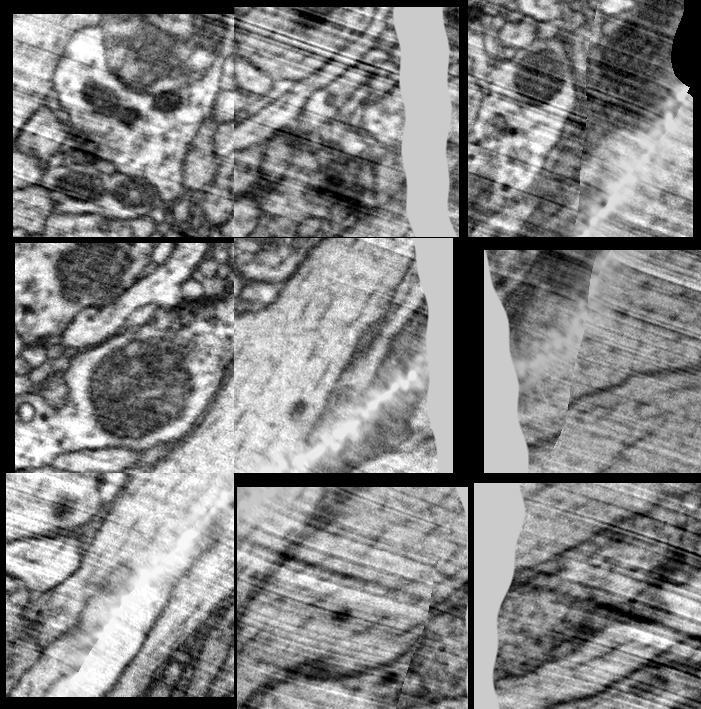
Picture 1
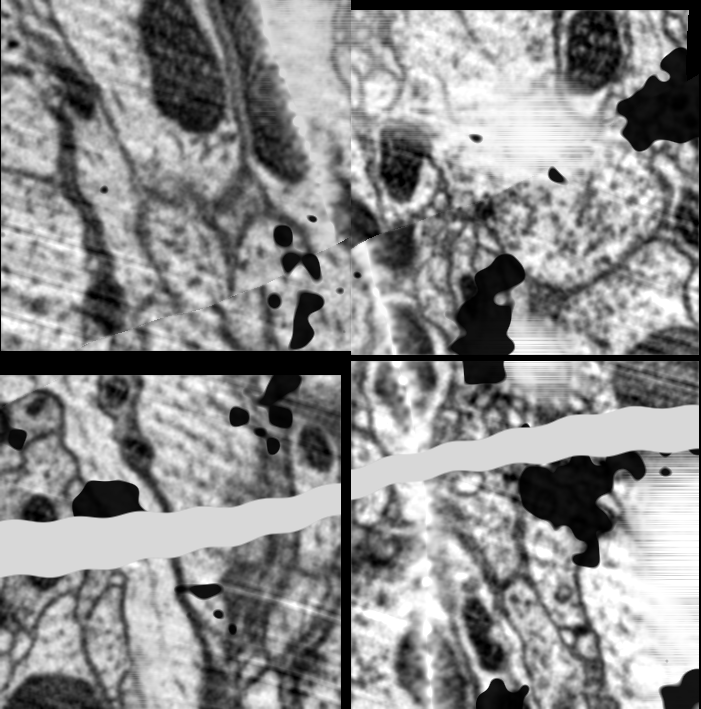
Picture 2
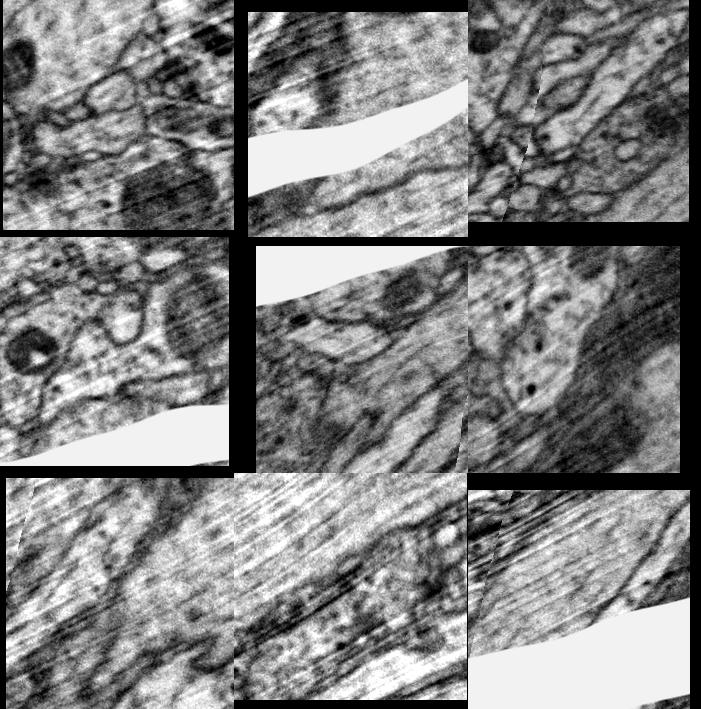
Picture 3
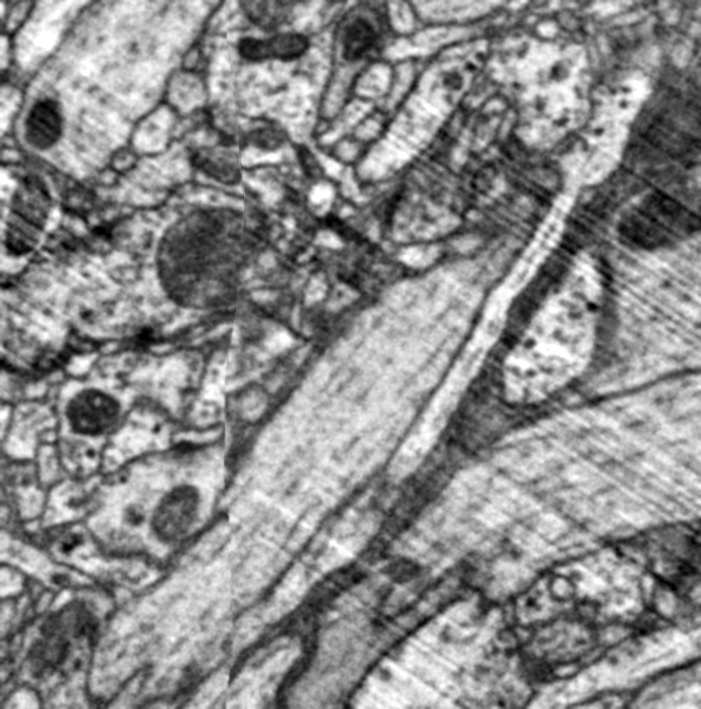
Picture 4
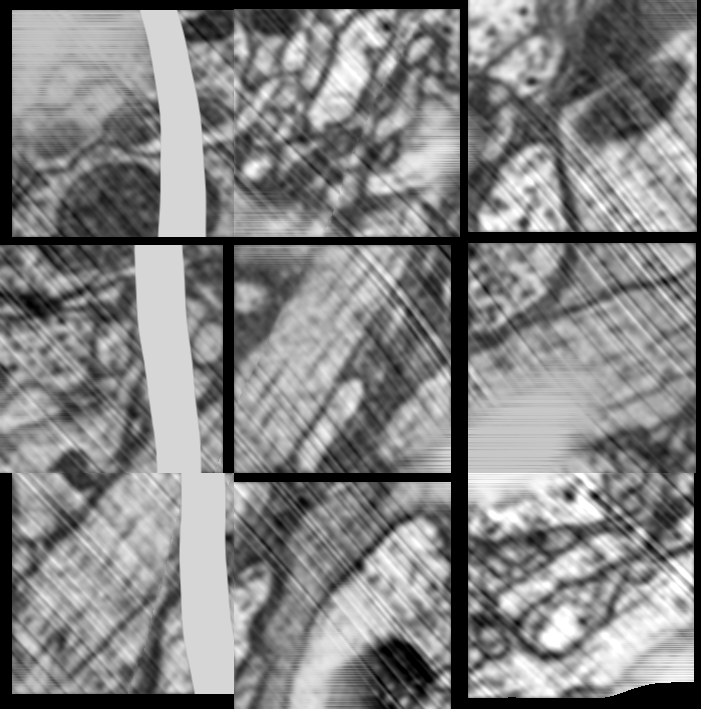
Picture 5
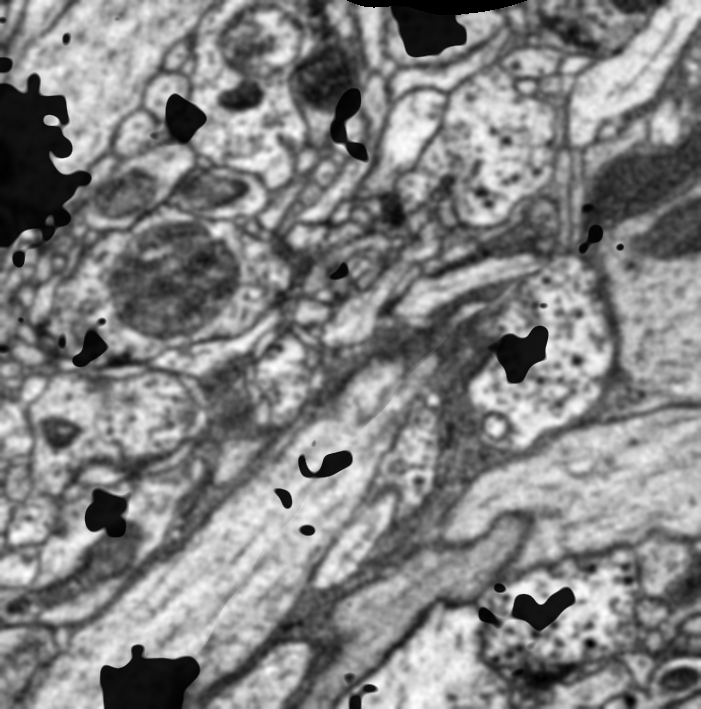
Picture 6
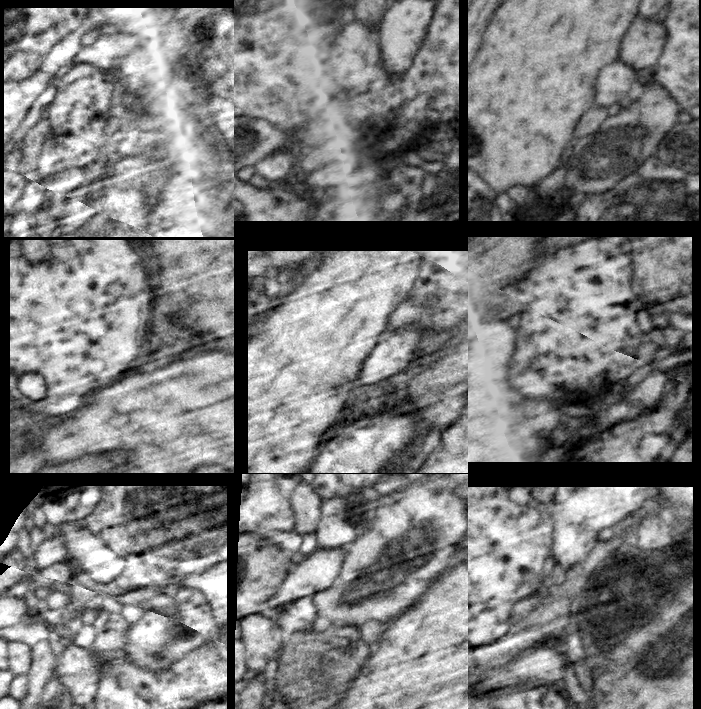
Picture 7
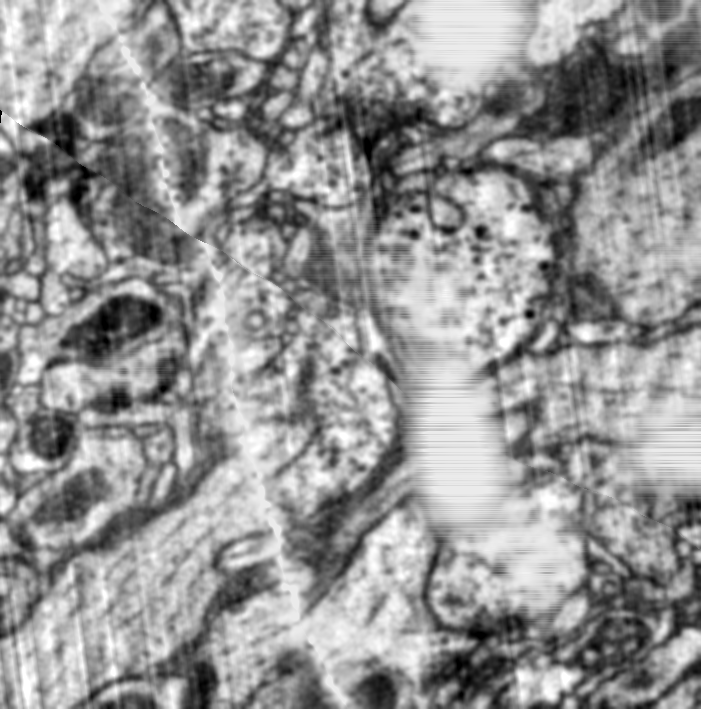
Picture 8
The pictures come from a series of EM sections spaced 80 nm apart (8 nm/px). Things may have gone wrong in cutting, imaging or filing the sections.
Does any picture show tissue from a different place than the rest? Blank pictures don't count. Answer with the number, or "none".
2

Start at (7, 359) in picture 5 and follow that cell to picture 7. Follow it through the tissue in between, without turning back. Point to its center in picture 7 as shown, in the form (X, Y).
(126, 696)

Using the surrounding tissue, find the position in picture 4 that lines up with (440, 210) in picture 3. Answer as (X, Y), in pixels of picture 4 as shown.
(687, 411)

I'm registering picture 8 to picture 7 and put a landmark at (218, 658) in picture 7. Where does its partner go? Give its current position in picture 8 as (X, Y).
(162, 350)

